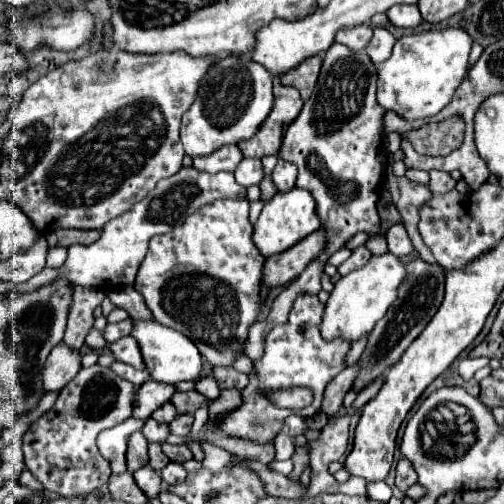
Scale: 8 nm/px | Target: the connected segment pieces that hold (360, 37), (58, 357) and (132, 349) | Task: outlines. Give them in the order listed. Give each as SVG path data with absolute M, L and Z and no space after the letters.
M364 25L364 27L348 27L344 31L336 33L336 41L350 47L352 51L364 51L366 45L372 39L372 27Z
M64 343L56 345L44 363L44 393L60 391L80 371L80 353L72 351Z
M124 337L120 341L114 341L108 345L108 349L112 351L114 359L116 361L122 361L122 363L128 363L136 369L144 369L144 361L142 361L142 355L140 355L140 349L136 345L136 339L132 337Z

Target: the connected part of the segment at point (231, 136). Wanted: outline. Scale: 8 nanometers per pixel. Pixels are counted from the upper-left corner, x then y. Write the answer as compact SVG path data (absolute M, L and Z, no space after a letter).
M238 55L216 59L200 81L200 91L196 93L192 107L182 115L180 137L184 151L190 157L196 157L212 153L222 145L250 139L272 111L272 81L268 69L260 67L260 63L252 63L252 59L240 59Z

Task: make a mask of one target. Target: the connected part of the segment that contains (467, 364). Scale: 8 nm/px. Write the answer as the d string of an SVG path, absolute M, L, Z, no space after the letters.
M466 357L466 359L462 359L462 361L460 361L460 377L462 377L464 381L470 381L480 367L486 367L486 365L488 365L488 361L490 361L490 359L486 359L486 357L478 357L478 359Z

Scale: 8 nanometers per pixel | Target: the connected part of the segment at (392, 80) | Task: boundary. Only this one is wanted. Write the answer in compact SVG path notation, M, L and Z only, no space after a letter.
M460 27L430 29L396 41L390 59L378 65L378 103L404 119L426 119L444 109L468 73L472 37Z

